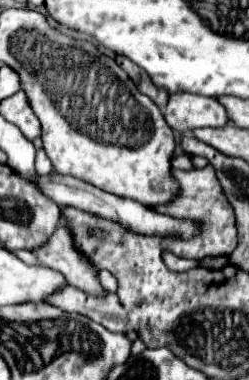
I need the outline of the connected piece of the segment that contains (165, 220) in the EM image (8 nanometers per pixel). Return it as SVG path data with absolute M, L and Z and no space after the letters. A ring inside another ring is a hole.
M49 173L49 175L31 177L29 181L35 183L43 193L47 193L47 197L51 197L51 201L55 201L57 205L71 205L71 207L77 207L77 209L95 213L95 215L99 215L103 219L117 221L119 225L123 225L125 229L135 231L135 233L143 233L143 235L179 235L183 239L189 239L189 237L193 237L199 231L199 227L193 221L187 221L187 219L181 219L179 221L179 219L173 219L169 215L159 215L159 213L147 209L145 205L139 205L137 201L115 197L115 195L111 195L107 191L101 191L95 185L89 185L87 181L75 179L71 175Z

